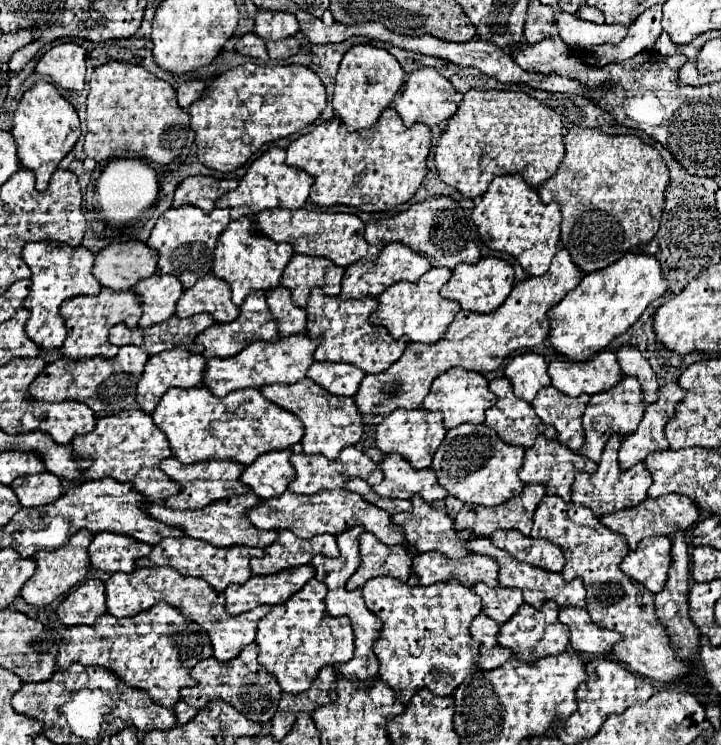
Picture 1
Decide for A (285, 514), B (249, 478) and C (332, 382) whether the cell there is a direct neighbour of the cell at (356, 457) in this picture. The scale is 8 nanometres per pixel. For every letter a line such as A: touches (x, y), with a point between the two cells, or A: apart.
A: touches (315, 492)
B: touches (293, 469)
C: apart

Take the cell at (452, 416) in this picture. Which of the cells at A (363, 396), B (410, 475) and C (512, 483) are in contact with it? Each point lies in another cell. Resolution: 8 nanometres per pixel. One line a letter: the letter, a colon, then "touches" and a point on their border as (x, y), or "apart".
A: touches (446, 371)
B: apart
C: touches (466, 423)

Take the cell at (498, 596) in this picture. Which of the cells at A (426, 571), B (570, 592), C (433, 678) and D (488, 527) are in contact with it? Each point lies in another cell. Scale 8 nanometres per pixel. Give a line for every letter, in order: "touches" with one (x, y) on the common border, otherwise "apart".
A: touches (486, 584)
B: touches (515, 587)
C: touches (479, 597)
D: apart

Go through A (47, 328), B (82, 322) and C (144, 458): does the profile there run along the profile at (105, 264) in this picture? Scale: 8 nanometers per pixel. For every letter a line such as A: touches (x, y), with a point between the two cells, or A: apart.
A: touches (93, 274)
B: touches (116, 290)
C: apart

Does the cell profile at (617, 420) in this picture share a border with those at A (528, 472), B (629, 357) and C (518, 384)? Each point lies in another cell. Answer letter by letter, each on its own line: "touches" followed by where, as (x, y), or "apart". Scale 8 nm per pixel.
A: touches (586, 457)
B: touches (640, 387)
C: apart

